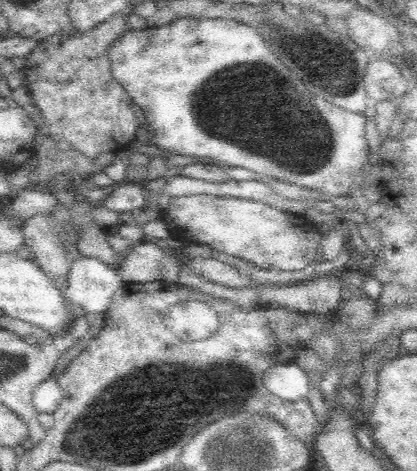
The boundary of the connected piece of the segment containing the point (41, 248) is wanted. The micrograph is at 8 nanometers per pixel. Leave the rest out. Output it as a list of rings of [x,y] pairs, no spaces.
[[[86,199],[82,203],[74,203],[72,207],[58,205],[58,209],[54,209],[52,213],[42,213],[42,215],[30,217],[22,225],[24,245],[32,249],[34,261],[42,267],[42,271],[48,275],[48,279],[52,281],[52,285],[58,291],[64,291],[68,287],[68,277],[70,277],[72,263],[76,263],[76,259],[80,259],[80,251],[78,251],[80,235],[84,231],[84,225],[90,225],[94,221],[92,211],[98,209],[98,207],[104,207],[104,201],[90,203]]]

